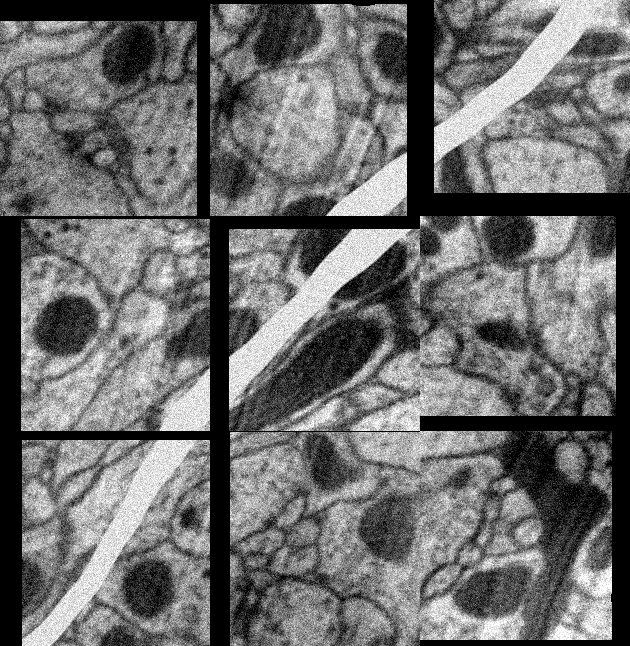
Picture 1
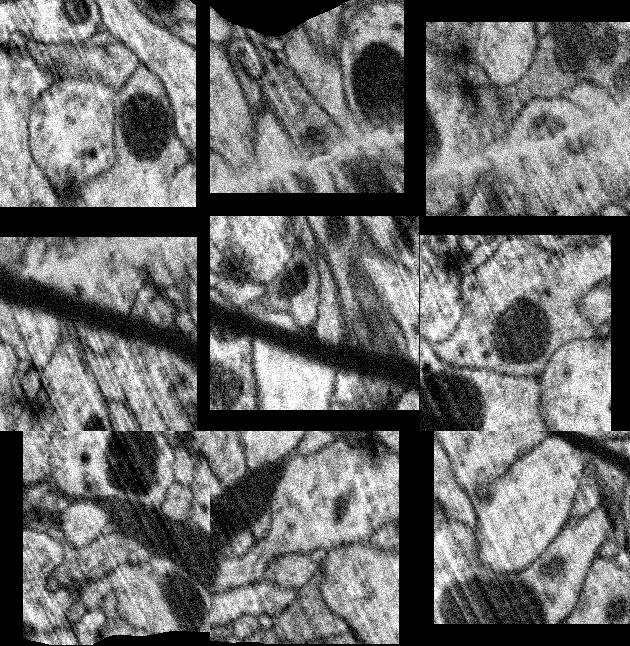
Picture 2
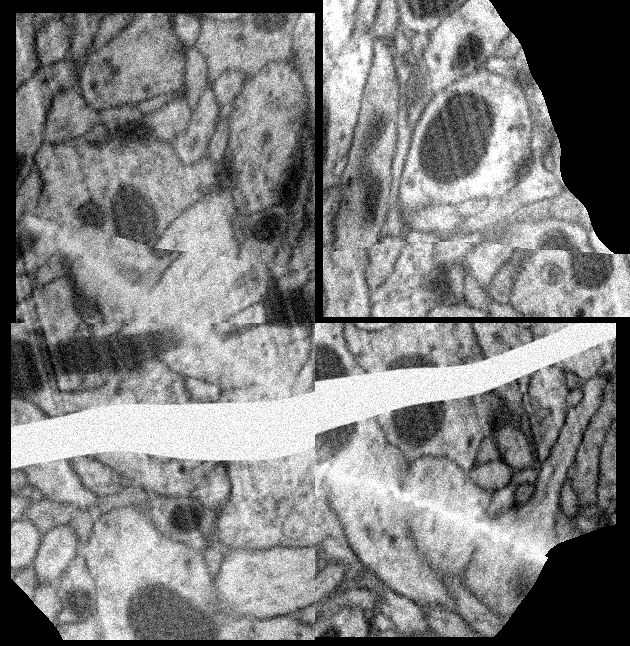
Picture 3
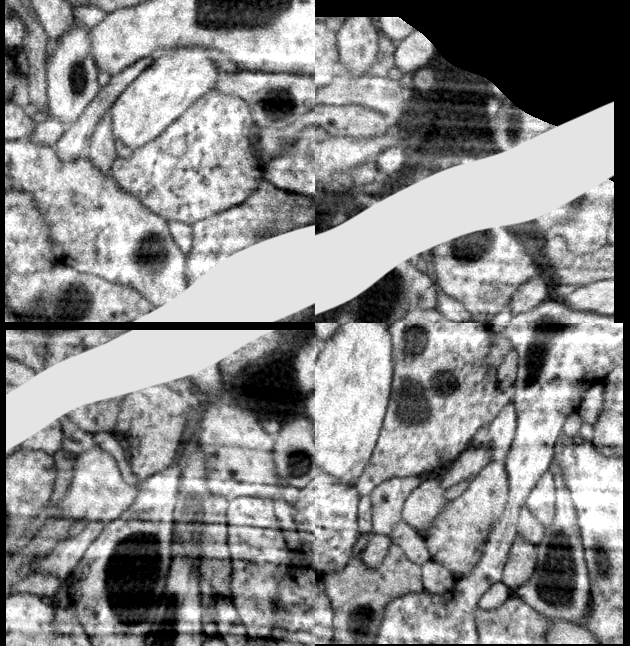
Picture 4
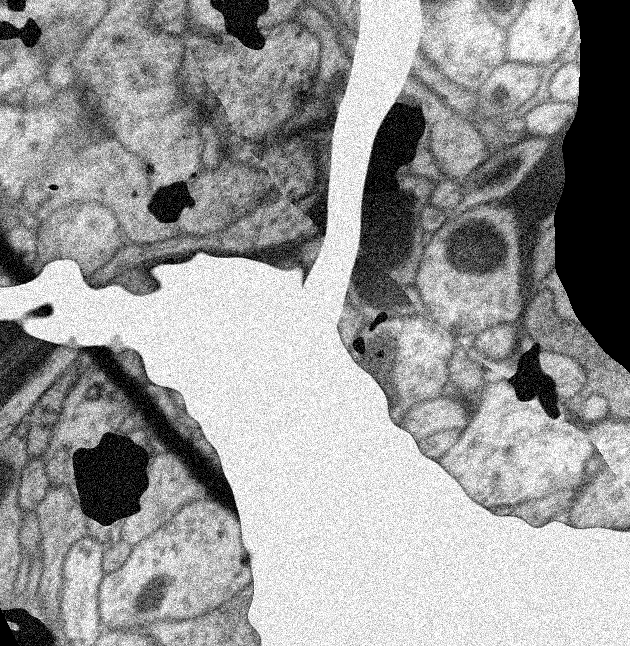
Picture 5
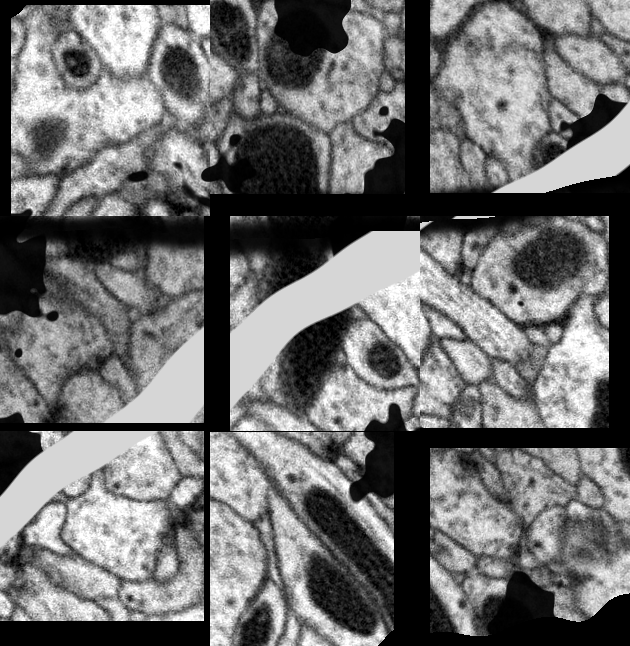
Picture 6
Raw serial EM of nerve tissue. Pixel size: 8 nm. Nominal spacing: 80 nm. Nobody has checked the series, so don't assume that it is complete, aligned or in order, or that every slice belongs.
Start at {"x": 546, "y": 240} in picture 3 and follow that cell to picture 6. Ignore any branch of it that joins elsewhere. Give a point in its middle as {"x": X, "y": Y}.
{"x": 150, "y": 596}

